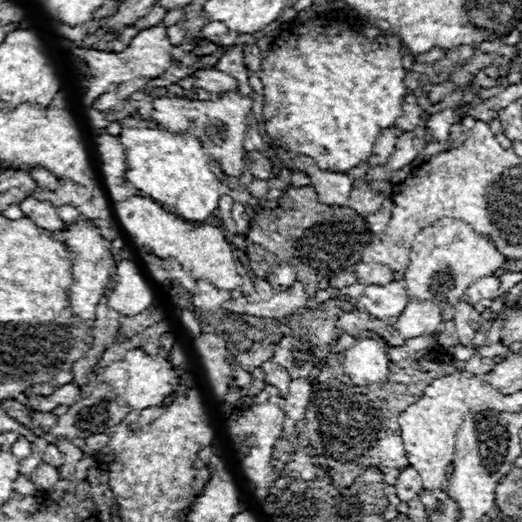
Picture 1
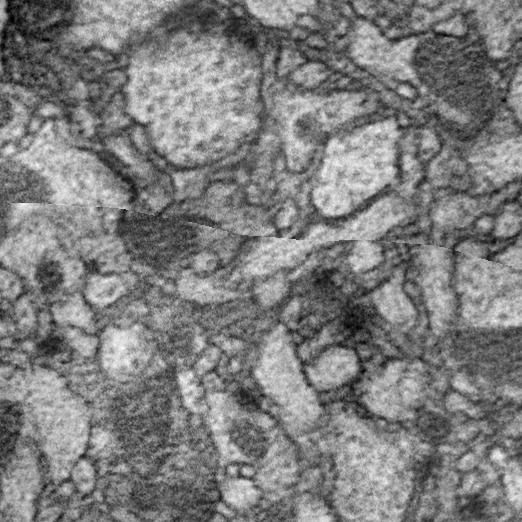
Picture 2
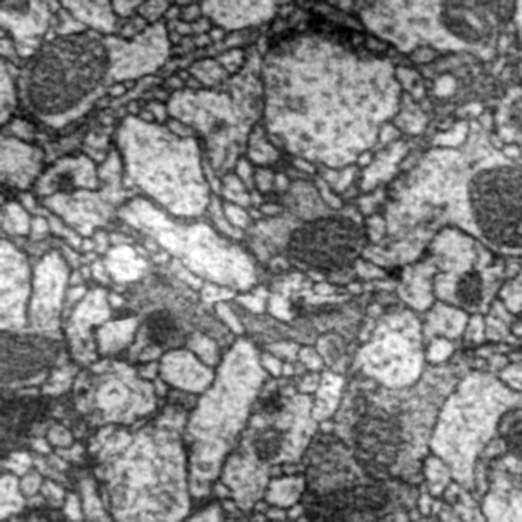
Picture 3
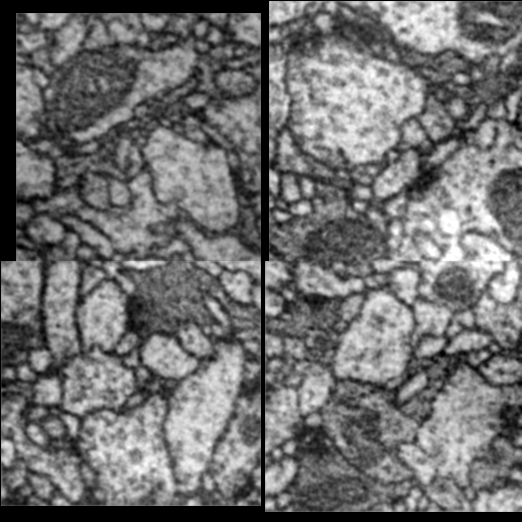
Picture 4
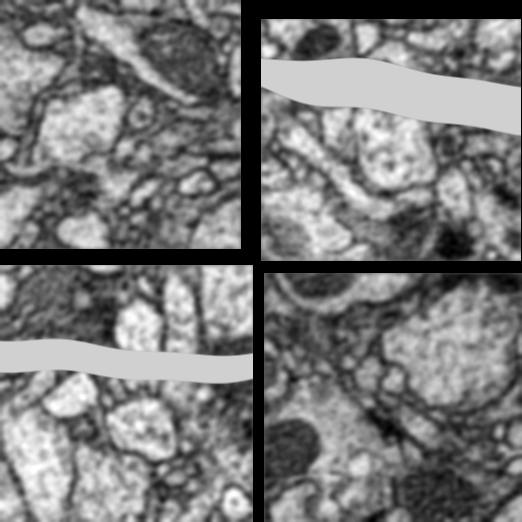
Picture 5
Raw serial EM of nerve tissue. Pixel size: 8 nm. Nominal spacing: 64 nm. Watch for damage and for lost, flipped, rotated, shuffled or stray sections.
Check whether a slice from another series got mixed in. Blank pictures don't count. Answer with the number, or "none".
none

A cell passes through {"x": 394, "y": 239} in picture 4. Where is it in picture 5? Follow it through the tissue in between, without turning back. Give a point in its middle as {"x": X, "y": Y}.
{"x": 386, "y": 484}

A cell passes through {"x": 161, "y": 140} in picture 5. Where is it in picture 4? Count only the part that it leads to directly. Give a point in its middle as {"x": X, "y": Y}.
{"x": 96, "y": 186}

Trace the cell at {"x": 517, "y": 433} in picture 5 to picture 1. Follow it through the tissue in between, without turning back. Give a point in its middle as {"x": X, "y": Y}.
{"x": 260, "y": 167}

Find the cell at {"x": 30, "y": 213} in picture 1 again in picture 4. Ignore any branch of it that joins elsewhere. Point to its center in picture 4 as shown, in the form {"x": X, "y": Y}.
{"x": 42, "y": 229}

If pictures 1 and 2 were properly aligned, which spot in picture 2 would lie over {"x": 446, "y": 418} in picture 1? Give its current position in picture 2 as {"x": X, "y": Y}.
{"x": 46, "y": 409}

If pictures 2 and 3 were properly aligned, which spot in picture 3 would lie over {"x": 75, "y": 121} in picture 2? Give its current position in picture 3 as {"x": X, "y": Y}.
{"x": 447, "y": 119}

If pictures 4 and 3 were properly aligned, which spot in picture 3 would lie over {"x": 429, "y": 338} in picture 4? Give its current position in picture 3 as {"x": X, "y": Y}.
{"x": 442, "y": 348}

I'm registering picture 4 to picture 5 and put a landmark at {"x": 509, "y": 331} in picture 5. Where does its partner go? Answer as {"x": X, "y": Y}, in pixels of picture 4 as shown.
{"x": 298, "y": 93}

